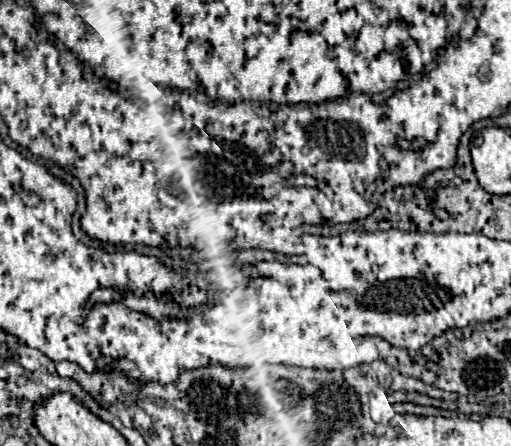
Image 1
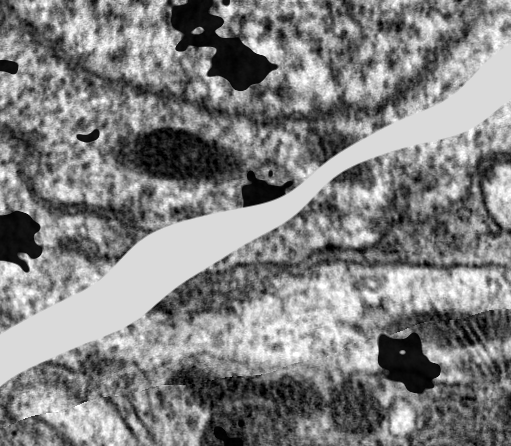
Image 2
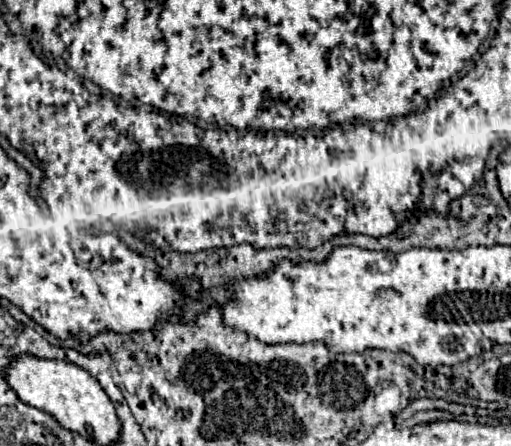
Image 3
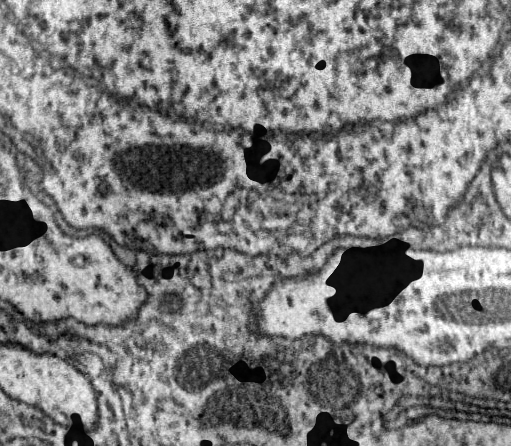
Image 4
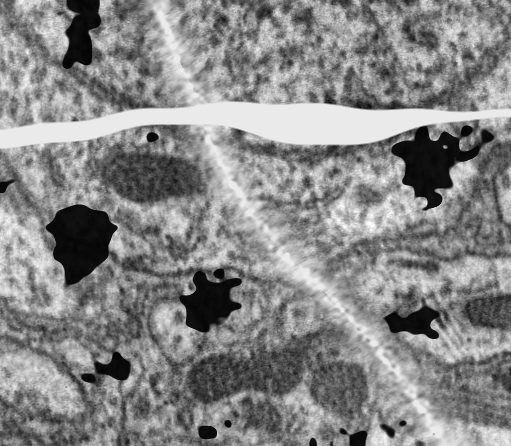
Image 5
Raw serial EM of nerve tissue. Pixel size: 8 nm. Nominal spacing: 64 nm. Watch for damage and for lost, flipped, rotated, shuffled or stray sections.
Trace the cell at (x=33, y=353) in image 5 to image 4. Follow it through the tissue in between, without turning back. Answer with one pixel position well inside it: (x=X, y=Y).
(x=53, y=384)

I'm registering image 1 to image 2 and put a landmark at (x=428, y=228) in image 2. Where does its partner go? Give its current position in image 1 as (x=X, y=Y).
(x=420, y=198)

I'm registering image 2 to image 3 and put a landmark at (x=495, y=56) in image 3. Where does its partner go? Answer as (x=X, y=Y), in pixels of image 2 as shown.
(x=480, y=37)

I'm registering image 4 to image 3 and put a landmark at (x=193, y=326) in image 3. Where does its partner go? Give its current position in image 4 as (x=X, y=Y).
(x=184, y=327)

